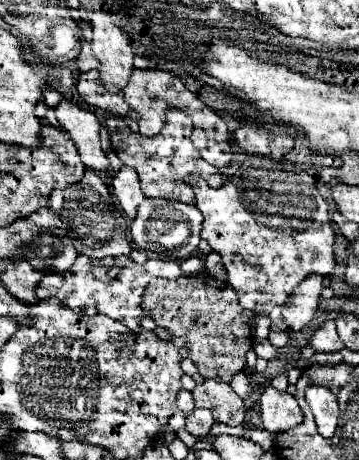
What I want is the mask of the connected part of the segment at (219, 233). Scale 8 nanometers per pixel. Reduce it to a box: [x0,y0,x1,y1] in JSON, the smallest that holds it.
[185,167,337,311]

